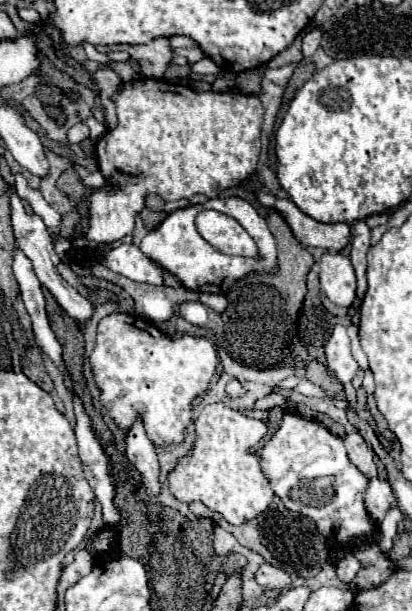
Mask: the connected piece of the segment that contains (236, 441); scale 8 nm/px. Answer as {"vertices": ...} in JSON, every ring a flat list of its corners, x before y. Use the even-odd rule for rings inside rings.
{"vertices":[[223,402,207,404,195,422,195,444,189,456,177,460,177,466,167,474,169,492,181,502,203,502,209,510,219,512,229,524,241,526,271,504,273,490,261,472,257,458,247,454,267,434,267,424,247,418]]}

